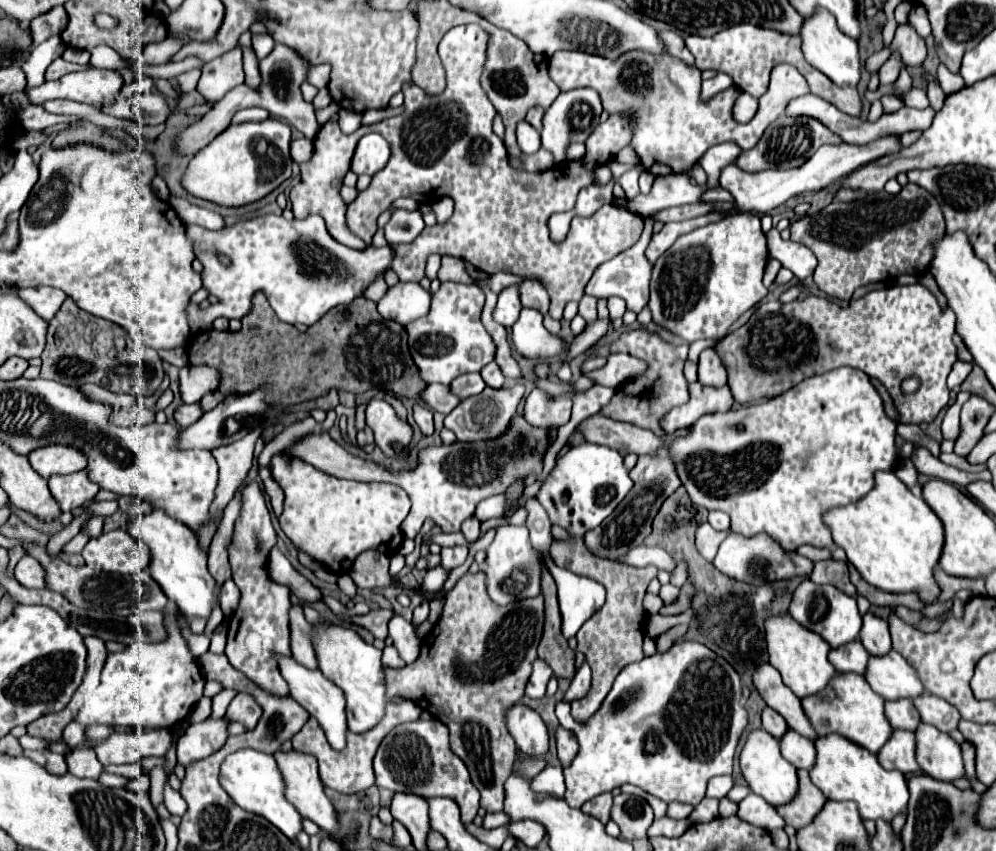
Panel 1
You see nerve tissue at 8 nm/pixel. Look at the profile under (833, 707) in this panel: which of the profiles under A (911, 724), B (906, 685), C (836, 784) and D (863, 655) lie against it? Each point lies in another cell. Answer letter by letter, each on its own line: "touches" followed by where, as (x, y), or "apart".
A: touches (887, 716)
B: touches (873, 689)
C: touches (851, 741)
D: touches (851, 673)

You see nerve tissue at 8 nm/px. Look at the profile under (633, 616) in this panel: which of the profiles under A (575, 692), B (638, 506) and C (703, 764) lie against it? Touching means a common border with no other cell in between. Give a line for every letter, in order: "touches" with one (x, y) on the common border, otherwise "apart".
A: touches (590, 682)
B: touches (594, 555)
C: touches (605, 696)

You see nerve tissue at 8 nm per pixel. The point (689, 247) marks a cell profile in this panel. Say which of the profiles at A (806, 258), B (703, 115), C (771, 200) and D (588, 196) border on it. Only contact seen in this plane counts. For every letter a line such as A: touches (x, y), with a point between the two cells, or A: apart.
A: touches (766, 245)
B: apart
C: touches (749, 211)
D: apart

